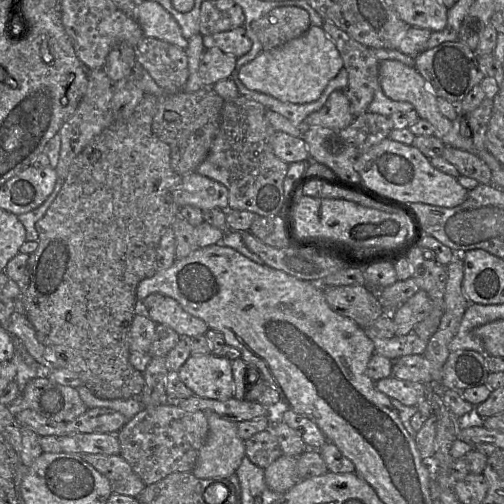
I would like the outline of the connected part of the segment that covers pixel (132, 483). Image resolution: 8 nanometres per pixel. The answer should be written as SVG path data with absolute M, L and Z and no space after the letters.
M79 454L110 482L114 493L138 497L146 487L142 479L120 455Z

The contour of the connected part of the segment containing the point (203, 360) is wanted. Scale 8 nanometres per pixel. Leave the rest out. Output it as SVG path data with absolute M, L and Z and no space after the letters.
M213 354L191 355L177 373L194 395L225 401L233 398L235 391L231 363Z

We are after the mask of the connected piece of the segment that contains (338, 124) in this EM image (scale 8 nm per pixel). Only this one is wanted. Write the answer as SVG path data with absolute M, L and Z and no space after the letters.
M333 91L324 106L304 120L304 127L343 129L348 127L354 116L343 91Z

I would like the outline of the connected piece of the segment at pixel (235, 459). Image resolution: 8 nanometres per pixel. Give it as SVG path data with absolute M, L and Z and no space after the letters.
M205 412L209 425L206 442L201 447L192 474L197 478L228 478L236 473L245 454L245 441L237 431L237 423L226 420L216 413Z

